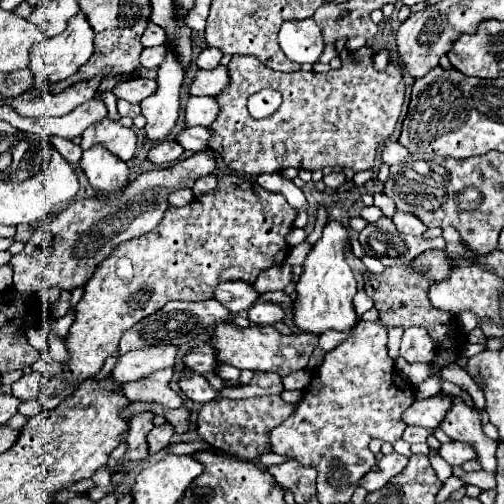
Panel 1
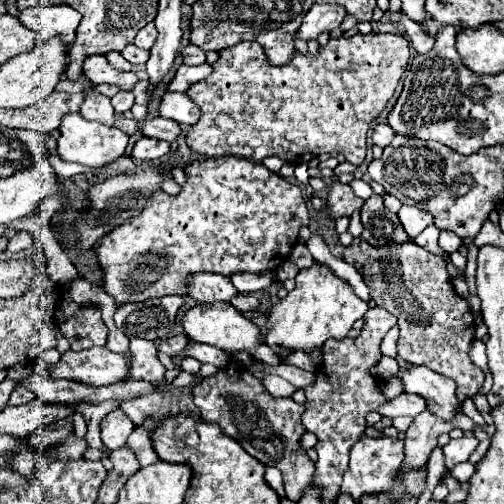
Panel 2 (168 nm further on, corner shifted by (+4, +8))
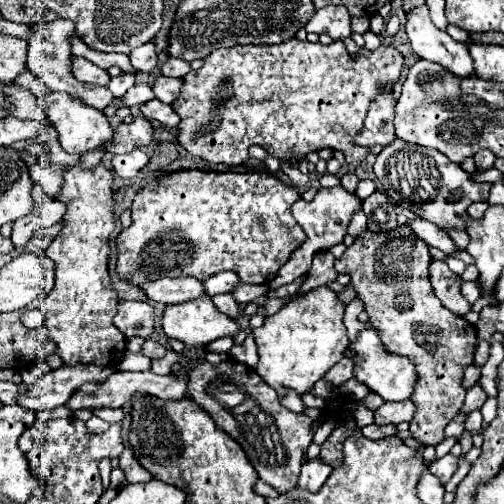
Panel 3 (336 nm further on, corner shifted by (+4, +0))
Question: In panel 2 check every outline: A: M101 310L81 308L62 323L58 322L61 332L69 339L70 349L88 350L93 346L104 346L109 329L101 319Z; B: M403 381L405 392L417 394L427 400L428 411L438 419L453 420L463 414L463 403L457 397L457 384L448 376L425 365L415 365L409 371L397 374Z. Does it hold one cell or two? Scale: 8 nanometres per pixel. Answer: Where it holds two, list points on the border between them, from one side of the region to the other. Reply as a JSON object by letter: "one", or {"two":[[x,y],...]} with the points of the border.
{"A":"one","B":"one"}

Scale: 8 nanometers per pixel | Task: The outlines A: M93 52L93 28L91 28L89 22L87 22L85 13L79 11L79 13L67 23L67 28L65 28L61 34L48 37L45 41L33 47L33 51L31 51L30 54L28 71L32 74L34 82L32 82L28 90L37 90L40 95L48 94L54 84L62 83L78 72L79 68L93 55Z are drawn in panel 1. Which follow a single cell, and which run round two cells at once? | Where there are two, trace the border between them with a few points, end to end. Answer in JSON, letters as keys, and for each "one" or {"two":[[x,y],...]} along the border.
{"A":"one"}

